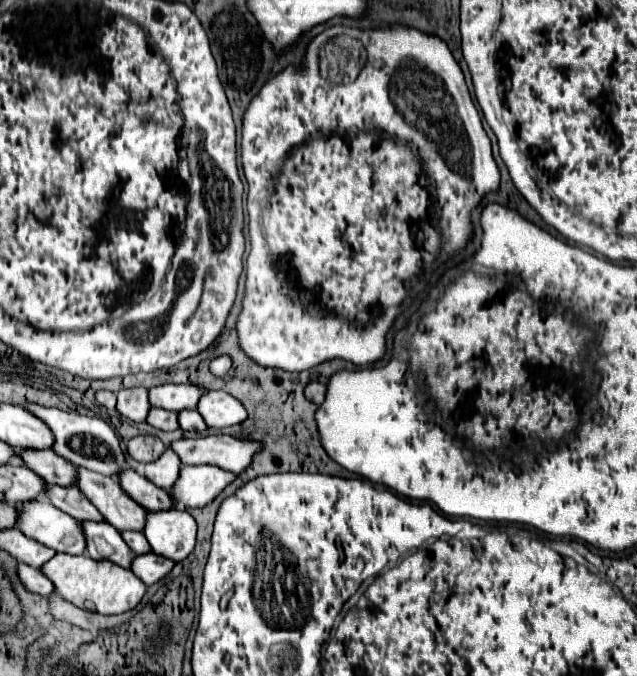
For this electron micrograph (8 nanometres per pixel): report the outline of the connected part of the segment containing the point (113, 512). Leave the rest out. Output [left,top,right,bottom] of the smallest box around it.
[75,466,147,530]

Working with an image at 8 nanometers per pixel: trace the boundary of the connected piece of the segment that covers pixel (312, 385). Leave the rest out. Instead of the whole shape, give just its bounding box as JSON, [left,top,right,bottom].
[305,382,325,404]

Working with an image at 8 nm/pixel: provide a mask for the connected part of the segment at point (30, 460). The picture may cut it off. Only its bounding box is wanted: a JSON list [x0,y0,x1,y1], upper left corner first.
[17,450,75,486]

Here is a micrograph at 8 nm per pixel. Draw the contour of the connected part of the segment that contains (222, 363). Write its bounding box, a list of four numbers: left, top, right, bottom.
[211,356,231,378]

